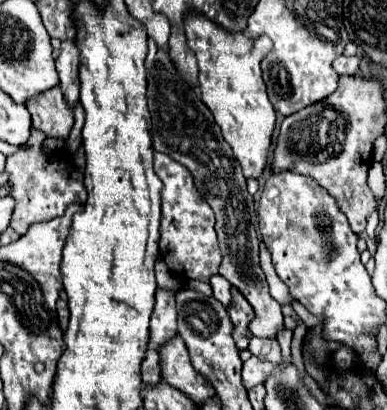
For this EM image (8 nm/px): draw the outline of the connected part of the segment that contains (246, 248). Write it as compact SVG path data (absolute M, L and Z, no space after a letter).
M149 41L145 67L147 67L147 81L149 81L147 99L149 99L149 111L151 111L153 149L167 153L175 161L191 169L199 193L211 205L217 217L215 229L219 235L219 249L223 255L219 273L233 287L237 287L255 309L255 319L249 325L251 333L265 339L277 339L277 333L283 329L283 313L281 313L281 305L269 295L269 285L259 265L257 213L253 207L253 195L247 193L241 165L235 159L227 141L223 139L211 111L201 101L199 89L193 85L187 85L187 81L181 79L181 73L169 59L169 51L163 51L155 45L155 41Z

